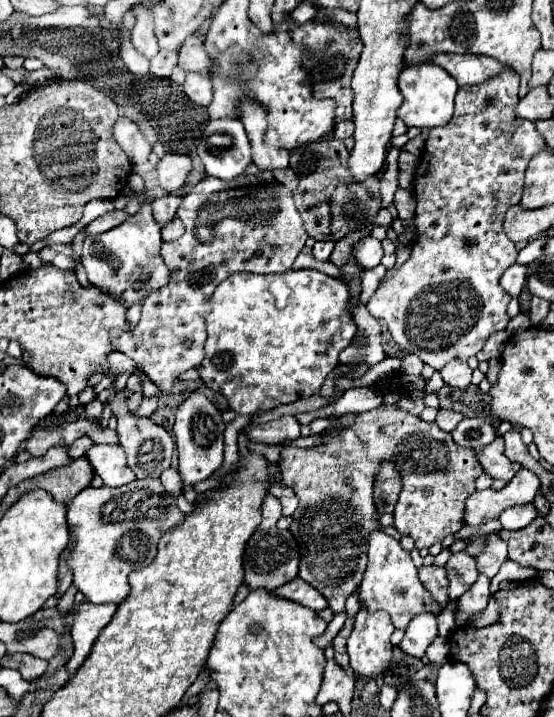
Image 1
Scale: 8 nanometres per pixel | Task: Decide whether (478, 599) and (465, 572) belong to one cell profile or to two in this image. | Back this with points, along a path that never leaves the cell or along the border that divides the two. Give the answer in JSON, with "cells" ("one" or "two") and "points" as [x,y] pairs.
{"cells":"two","points":[[457,601],[476,582],[476,579],[479,577],[479,574]]}

